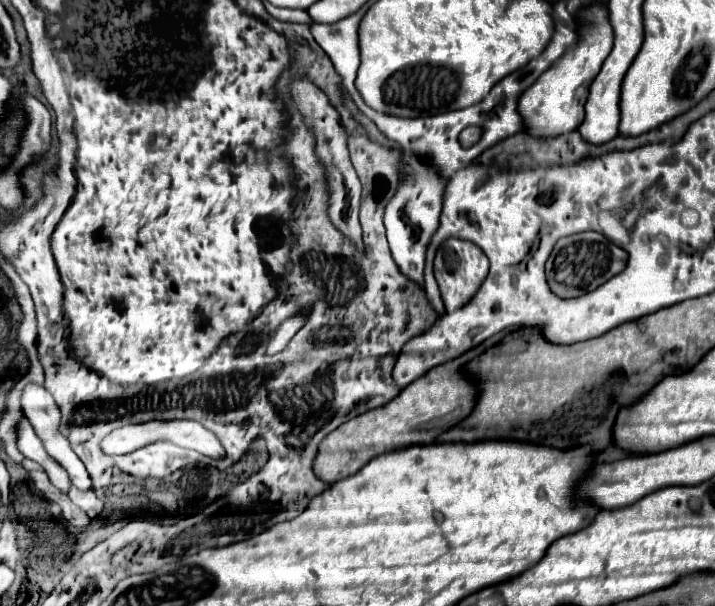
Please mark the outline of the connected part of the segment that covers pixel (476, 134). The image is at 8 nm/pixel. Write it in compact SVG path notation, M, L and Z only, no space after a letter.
M476 126L467 127L460 134L459 142L464 148L469 148L479 141L482 133L482 128Z

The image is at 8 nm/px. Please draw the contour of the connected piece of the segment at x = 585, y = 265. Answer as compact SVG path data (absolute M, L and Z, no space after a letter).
M586 231L586 233L562 237L556 243L546 265L546 275L552 291L566 299L566 297L584 295L586 291L594 291L596 287L612 279L616 273L620 273L626 267L626 263L628 263L628 253L622 247L606 239L602 233Z

